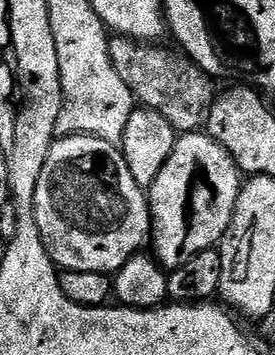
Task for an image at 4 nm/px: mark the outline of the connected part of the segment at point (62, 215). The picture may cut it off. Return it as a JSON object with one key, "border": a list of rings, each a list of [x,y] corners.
{"border":[[[139,184],[134,186],[37,186],[35,216],[41,239],[49,249],[54,263],[61,270],[99,272],[112,275],[121,269],[127,259],[146,245],[151,234],[149,199]]]}

